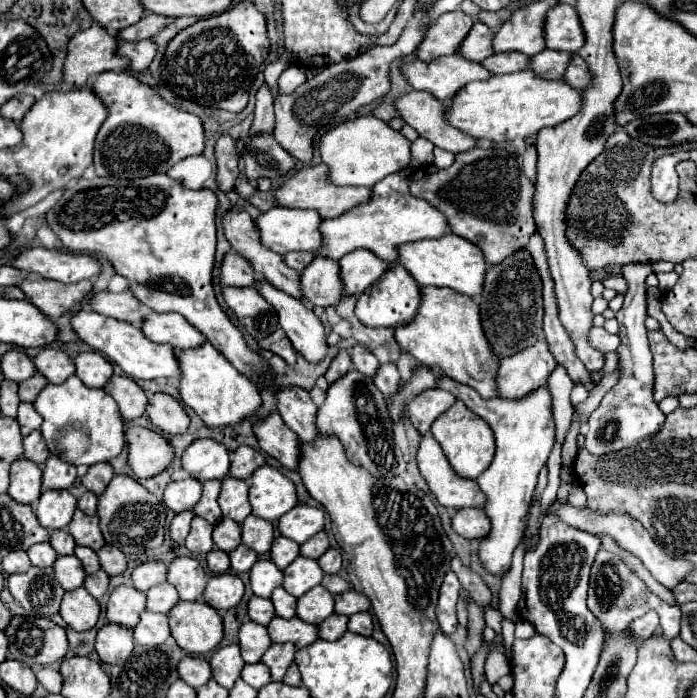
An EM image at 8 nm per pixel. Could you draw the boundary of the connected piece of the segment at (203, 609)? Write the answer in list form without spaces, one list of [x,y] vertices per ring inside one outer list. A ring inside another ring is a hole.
[[[179,601],[177,607],[169,611],[169,627],[171,627],[171,635],[175,637],[177,645],[181,649],[185,649],[187,653],[203,655],[207,651],[213,651],[223,639],[223,619],[221,619],[221,615],[203,601],[193,601],[193,603]]]

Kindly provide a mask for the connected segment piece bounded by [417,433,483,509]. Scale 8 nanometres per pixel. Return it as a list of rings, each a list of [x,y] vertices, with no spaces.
[[[423,435],[417,449],[417,465],[427,487],[435,495],[437,503],[447,509],[481,507],[483,493],[475,487],[473,479],[459,477],[447,463],[439,443],[433,435]]]

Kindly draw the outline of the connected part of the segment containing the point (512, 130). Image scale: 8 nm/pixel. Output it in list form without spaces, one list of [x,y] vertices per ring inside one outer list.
[[[529,69],[493,75],[485,81],[471,81],[461,87],[445,107],[445,119],[459,131],[473,139],[489,139],[493,143],[513,141],[515,137],[529,137],[543,127],[553,127],[579,111],[579,91],[565,81],[545,81],[531,75]]]

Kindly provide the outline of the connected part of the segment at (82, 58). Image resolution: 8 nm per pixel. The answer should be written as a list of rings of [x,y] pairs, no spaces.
[[[93,23],[87,31],[75,33],[67,45],[61,83],[71,89],[81,89],[93,75],[109,69],[127,69],[127,59],[117,57],[115,47],[115,37],[97,23]]]

